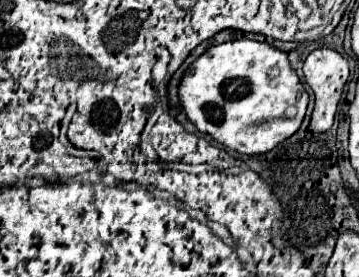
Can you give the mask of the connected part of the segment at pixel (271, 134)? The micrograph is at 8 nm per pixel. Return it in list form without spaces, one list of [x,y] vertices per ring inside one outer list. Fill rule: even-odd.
[[[247,38],[223,42],[203,52],[183,74],[177,94],[183,112],[199,132],[209,134],[213,140],[239,154],[249,154],[249,156],[265,154],[273,150],[277,144],[281,144],[283,140],[287,140],[289,136],[293,136],[303,122],[307,100],[309,100],[303,84],[299,82],[299,76],[295,74],[295,70],[287,60],[287,54],[269,46],[267,42],[257,42]],[[271,68],[279,70],[275,78],[269,78]]]

